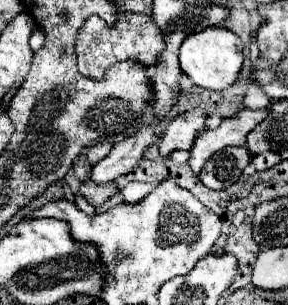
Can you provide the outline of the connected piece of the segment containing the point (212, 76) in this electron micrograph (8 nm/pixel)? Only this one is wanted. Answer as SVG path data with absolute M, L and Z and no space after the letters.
M206 27L198 33L188 35L180 45L180 67L182 71L192 79L194 85L224 91L228 89L240 75L242 69L242 41L236 33L224 29L224 27Z

